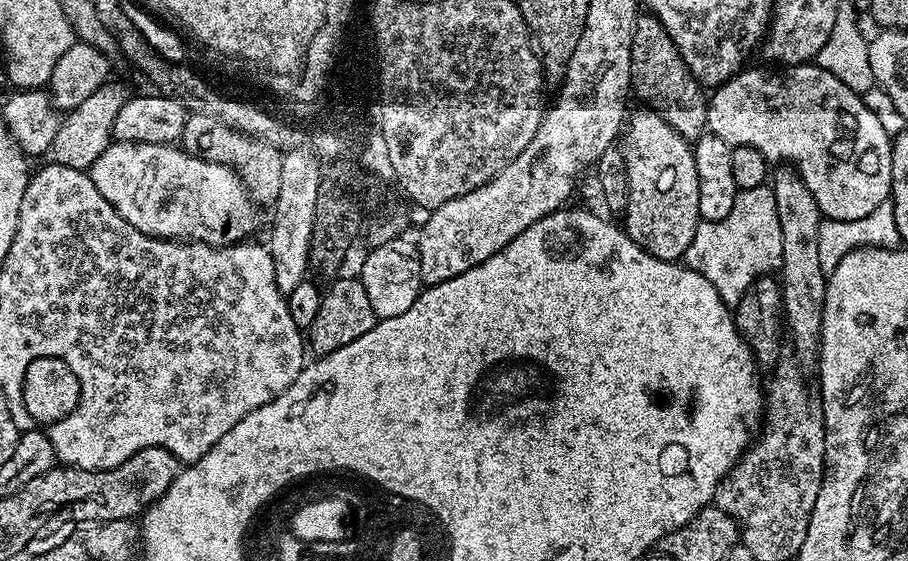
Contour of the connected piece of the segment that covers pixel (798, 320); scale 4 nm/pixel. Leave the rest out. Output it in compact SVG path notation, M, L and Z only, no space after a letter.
M780 166L771 173L770 187L782 226L783 262L780 267L780 287L786 328L797 356L806 364L817 361L820 352L822 310L825 309L826 269L821 264L820 225L822 213L814 194L802 182L800 173L791 166Z

